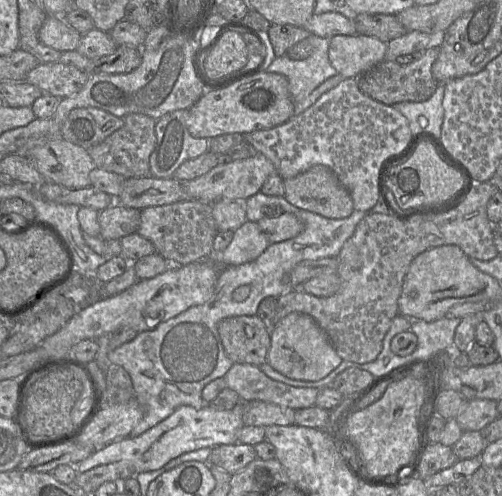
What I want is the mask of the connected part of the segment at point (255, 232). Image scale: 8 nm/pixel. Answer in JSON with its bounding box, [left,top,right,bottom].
[207,220,270,266]

